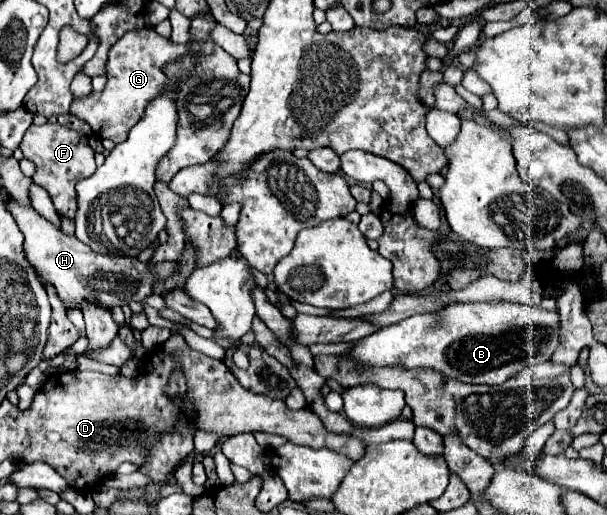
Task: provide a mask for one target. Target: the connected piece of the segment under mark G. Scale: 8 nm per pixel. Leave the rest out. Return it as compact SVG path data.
M154 28L126 32L110 48L106 88L102 92L92 92L84 100L74 100L70 112L88 122L100 138L108 138L114 144L120 144L128 136L130 128L140 120L144 106L160 92L160 86L164 86L164 62L176 58L176 54L184 54L184 50L188 50L188 44L172 44Z

